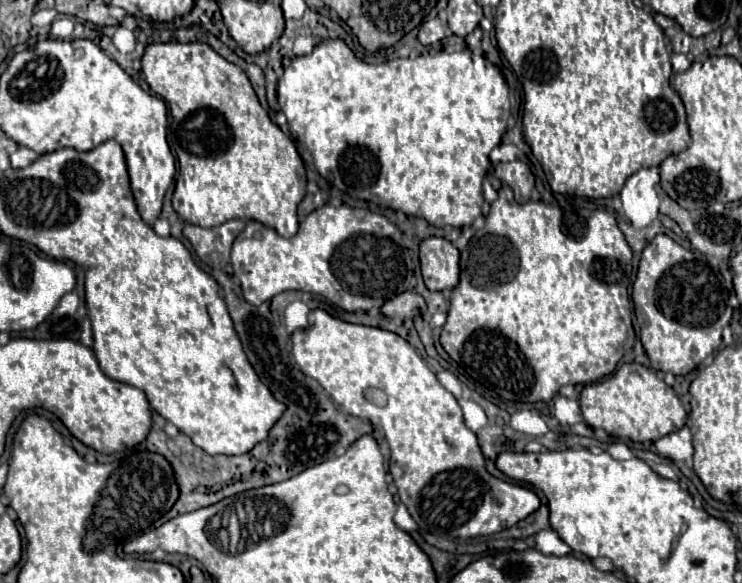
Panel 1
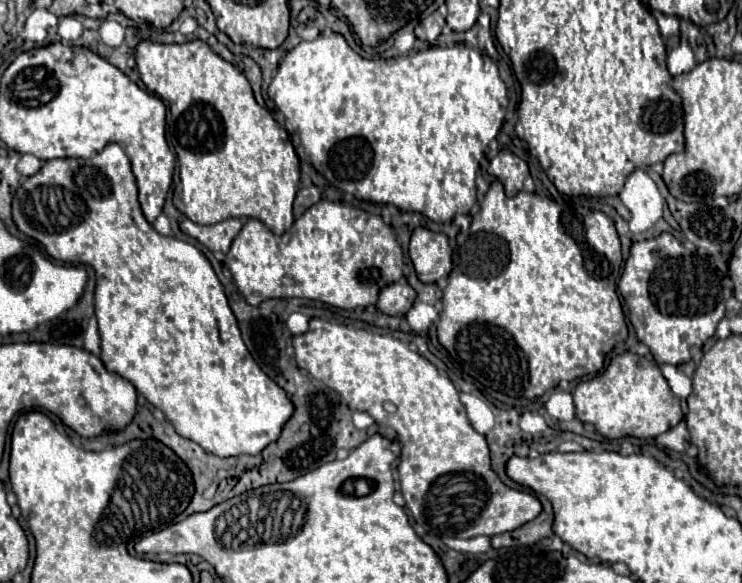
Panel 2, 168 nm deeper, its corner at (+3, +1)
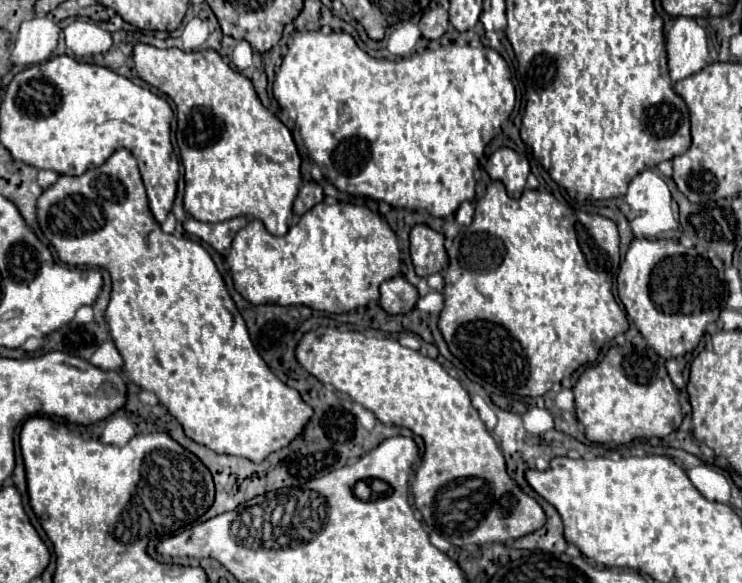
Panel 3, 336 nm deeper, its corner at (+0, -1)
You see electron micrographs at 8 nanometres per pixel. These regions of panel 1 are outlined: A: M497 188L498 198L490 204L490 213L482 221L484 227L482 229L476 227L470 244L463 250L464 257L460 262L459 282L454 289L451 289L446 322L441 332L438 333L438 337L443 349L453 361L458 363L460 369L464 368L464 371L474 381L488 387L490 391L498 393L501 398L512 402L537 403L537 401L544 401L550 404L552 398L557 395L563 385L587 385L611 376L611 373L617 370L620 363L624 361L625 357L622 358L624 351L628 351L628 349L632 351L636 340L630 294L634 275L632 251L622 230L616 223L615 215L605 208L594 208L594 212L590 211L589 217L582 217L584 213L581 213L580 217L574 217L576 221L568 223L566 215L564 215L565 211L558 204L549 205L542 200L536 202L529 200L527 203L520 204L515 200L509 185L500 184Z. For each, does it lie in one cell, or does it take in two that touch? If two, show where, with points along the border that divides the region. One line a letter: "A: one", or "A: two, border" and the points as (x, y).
A: one

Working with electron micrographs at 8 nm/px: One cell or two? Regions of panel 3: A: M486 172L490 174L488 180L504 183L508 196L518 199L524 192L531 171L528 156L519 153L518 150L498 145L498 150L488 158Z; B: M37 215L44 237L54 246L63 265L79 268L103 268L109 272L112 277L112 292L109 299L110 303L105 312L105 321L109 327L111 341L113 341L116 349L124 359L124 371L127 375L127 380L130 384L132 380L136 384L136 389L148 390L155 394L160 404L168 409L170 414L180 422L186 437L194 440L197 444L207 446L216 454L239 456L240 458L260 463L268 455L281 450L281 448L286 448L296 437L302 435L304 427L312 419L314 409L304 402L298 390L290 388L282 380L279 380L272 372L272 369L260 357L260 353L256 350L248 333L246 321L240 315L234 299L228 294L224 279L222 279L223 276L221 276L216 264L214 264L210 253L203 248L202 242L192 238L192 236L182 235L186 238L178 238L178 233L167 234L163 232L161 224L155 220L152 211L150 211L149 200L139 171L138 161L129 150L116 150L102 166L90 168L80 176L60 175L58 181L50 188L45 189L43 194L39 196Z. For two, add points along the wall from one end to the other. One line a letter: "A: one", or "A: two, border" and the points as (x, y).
A: one
B: one

